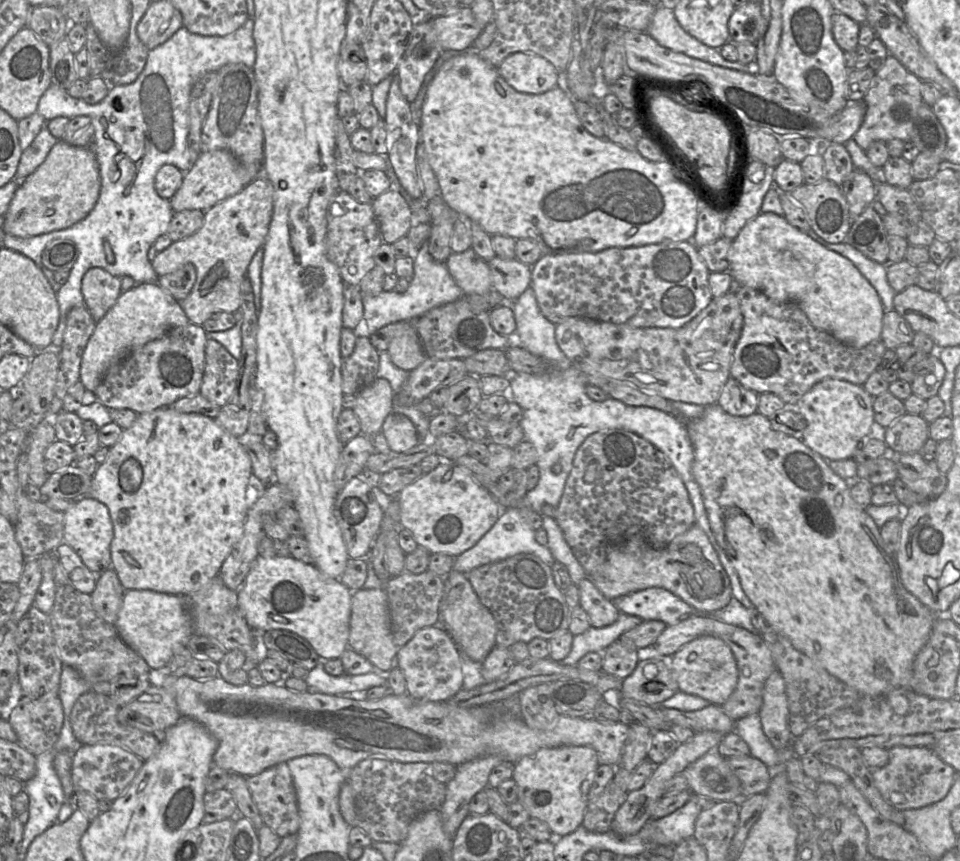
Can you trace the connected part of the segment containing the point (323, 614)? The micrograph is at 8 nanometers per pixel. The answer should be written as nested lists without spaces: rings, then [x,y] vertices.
[[[259,555],[237,593],[239,608],[252,630],[280,629],[294,632],[312,645],[320,659],[335,659],[340,658],[348,648],[353,591],[357,590],[350,590],[339,579],[332,578],[316,566],[302,563],[292,556],[264,558]]]

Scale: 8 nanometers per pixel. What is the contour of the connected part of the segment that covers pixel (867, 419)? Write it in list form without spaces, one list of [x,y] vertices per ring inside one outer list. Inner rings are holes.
[[[826,378],[817,382],[795,405],[806,421],[802,441],[825,460],[852,458],[860,443],[870,437],[874,420],[873,396],[862,385]]]

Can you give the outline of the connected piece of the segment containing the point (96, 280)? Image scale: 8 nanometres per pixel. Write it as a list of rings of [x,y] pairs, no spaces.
[[[93,267],[84,274],[81,290],[85,306],[99,322],[121,295],[121,280],[100,267]]]

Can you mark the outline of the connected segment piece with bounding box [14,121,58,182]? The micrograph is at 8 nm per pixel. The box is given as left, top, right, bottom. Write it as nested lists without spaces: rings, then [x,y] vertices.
[[[47,121],[28,148],[22,151],[15,180],[21,182],[32,174],[46,159],[56,139],[47,128]]]

